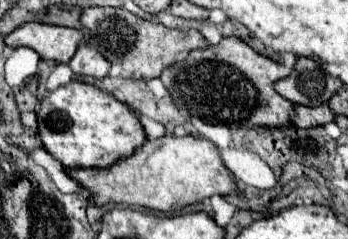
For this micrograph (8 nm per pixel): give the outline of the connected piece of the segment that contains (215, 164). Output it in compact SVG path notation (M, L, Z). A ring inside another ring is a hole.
M164 136L148 140L130 158L124 158L110 168L70 168L66 172L90 192L92 204L98 208L106 204L128 204L174 214L180 208L214 194L226 196L236 190L234 178L224 168L218 148L210 140L196 140L194 136Z

